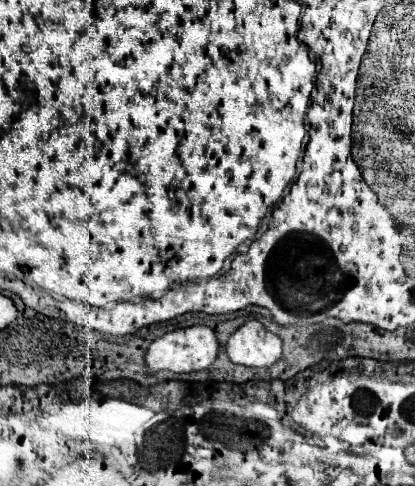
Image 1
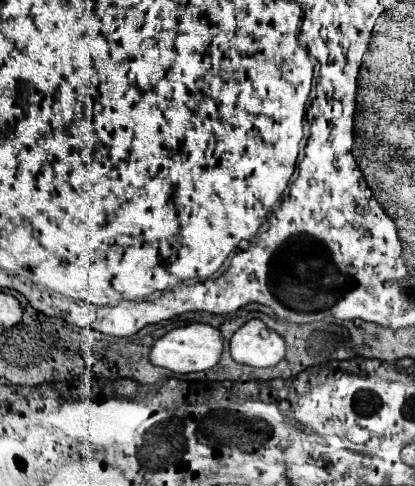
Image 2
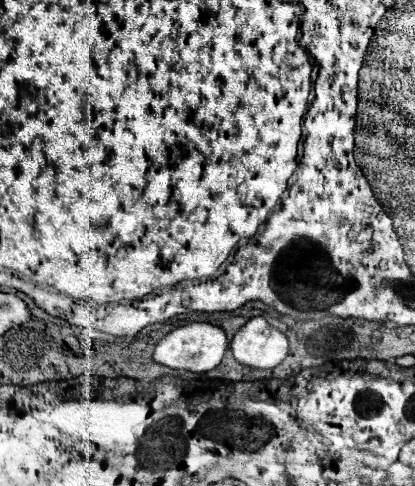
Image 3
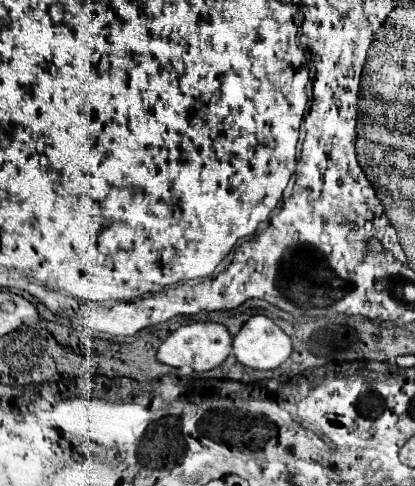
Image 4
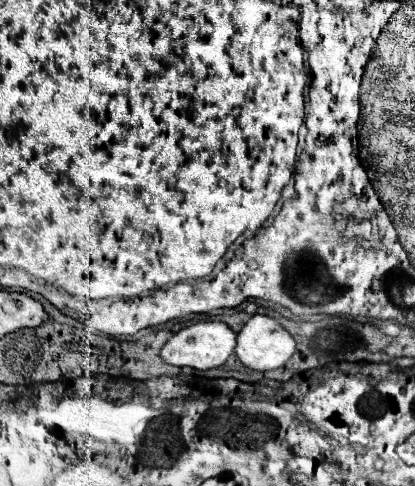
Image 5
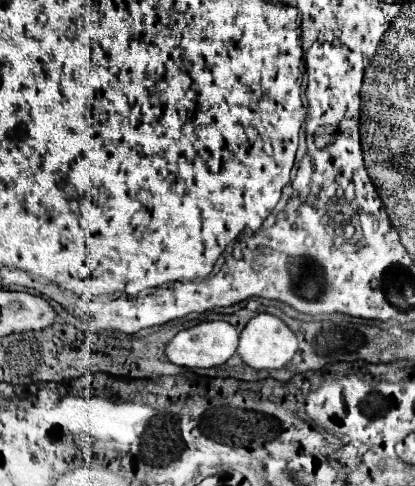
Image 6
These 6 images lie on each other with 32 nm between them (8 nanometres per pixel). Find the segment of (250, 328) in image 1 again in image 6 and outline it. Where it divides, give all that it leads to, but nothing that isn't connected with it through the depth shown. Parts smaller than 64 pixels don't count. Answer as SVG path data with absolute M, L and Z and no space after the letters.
M258 314L240 332L236 352L254 370L274 370L292 360L296 348L296 334L280 318Z

